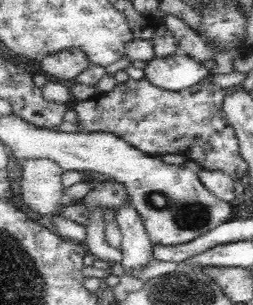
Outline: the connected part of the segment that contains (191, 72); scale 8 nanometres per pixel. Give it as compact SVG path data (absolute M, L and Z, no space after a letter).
M182 52L166 58L155 57L146 65L144 72L144 78L150 83L169 91L179 91L198 84L209 74L203 64Z

